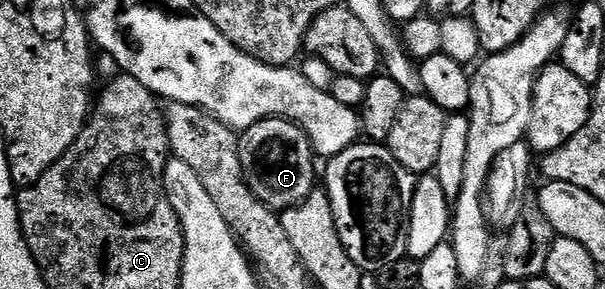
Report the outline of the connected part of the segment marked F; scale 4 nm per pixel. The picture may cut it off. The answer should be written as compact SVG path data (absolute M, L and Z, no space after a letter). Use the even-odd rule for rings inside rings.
M270 117L242 130L239 154L247 186L257 199L261 199L261 203L273 210L282 211L301 203L317 187L317 154L311 148L307 132L294 121L286 121L283 117Z

